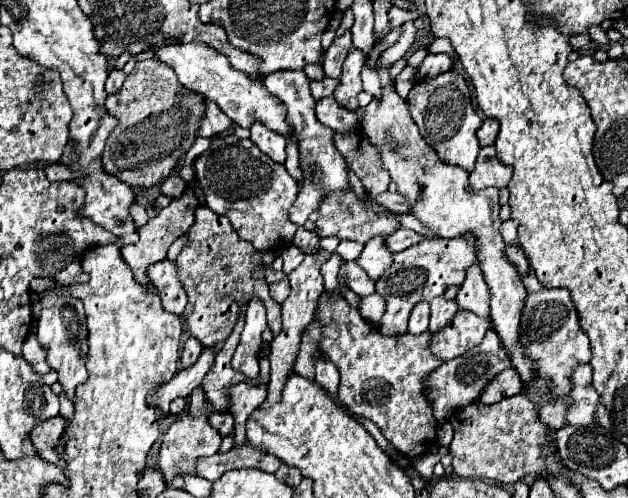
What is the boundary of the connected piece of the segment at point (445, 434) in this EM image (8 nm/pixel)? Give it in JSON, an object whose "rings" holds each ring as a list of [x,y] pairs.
{"rings":[[[450,422],[439,426],[437,431],[437,443],[439,446],[449,446],[454,435],[454,430]]]}

